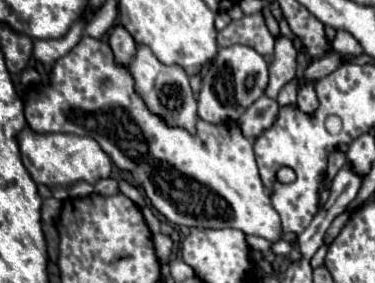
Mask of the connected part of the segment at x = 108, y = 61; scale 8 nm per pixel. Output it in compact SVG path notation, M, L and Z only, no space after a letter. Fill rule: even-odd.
M83 35L79 45L73 47L67 57L55 61L49 85L43 87L37 97L25 99L25 119L27 125L37 133L67 131L95 139L119 169L125 169L133 175L133 179L143 187L151 205L175 225L217 229L233 227L245 231L245 235L257 235L271 243L279 241L283 235L279 213L273 209L271 197L267 195L259 177L253 143L243 137L241 129L237 125L213 125L199 119L197 133L189 135L185 129L169 127L163 123L163 119L157 119L157 115L149 115L149 111L145 111L143 99L133 89L133 77L129 69L115 63L113 51L103 39Z

